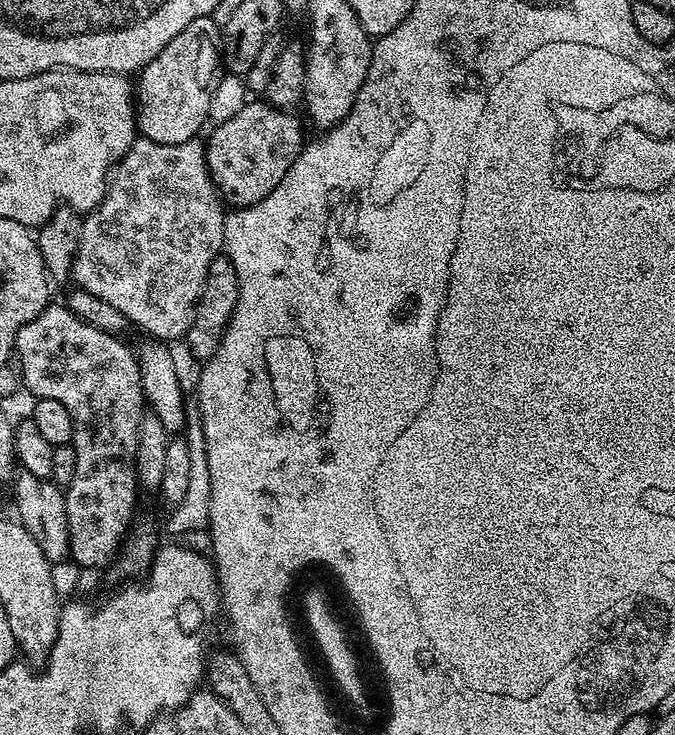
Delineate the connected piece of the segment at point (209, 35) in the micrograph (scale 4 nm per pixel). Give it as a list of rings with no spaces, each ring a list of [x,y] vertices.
[[[212,16],[194,18],[194,22],[186,26],[186,30],[181,30],[174,38],[170,38],[170,42],[162,46],[159,54],[145,68],[140,69],[138,73],[140,84],[138,80],[134,88],[134,103],[136,105],[136,130],[143,139],[163,144],[177,144],[197,139],[196,131],[209,119],[210,98],[218,81],[216,68],[218,72],[222,64],[221,39],[221,29]]]

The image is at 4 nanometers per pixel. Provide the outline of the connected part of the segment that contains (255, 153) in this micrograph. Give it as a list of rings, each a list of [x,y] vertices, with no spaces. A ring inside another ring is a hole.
[[[247,102],[238,114],[212,128],[204,153],[212,180],[225,205],[233,209],[254,206],[286,178],[286,170],[290,170],[306,143],[304,128],[296,114],[292,110],[274,108],[267,102]]]

